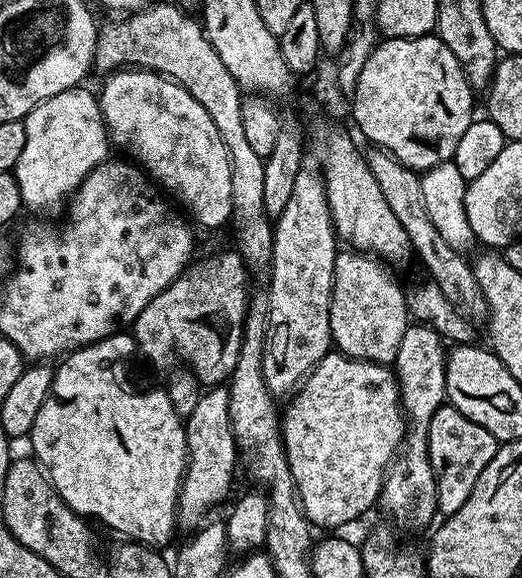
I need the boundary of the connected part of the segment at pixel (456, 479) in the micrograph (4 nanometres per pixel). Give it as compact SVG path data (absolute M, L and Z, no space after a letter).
M444 404L437 408L437 412L433 412L429 420L427 447L437 480L438 513L446 516L457 512L457 508L469 500L473 484L477 484L481 472L485 472L485 464L489 464L489 460L493 460L499 451L500 443L495 441L492 434L485 432L481 424L473 424L473 420L469 420L469 416L461 413L456 406Z

